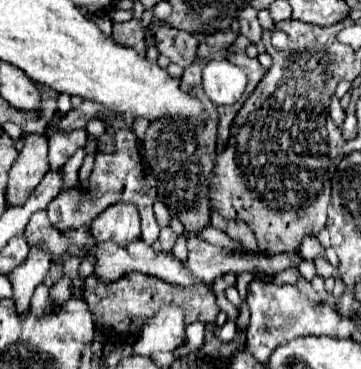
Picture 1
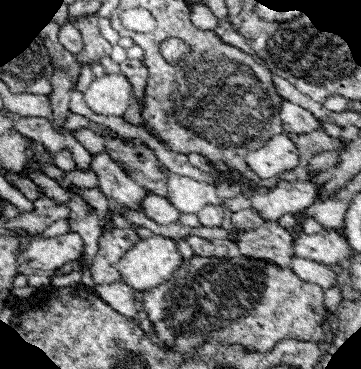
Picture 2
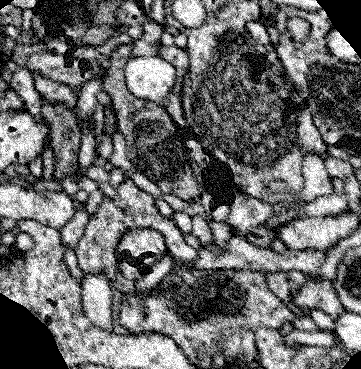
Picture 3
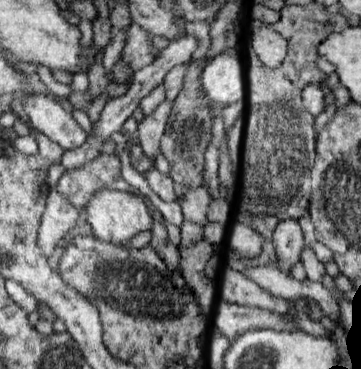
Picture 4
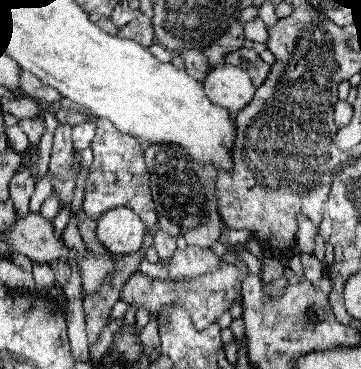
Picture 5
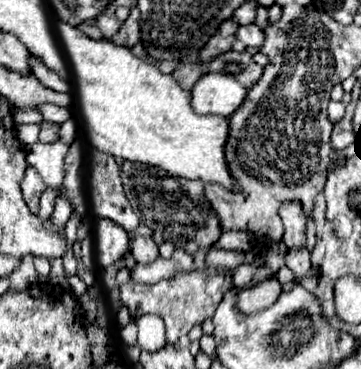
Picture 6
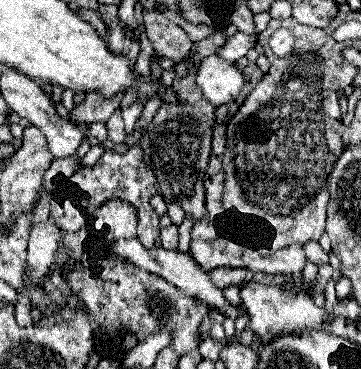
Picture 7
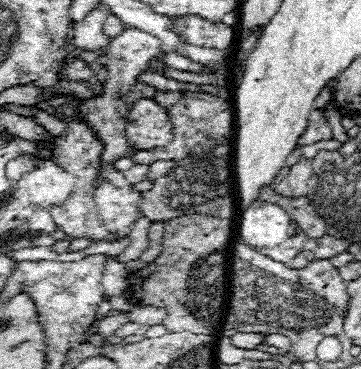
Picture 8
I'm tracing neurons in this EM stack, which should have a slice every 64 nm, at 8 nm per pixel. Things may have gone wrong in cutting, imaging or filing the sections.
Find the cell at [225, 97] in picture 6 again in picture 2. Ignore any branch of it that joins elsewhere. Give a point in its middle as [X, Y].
[109, 94]

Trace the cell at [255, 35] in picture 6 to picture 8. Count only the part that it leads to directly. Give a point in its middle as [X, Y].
[328, 246]

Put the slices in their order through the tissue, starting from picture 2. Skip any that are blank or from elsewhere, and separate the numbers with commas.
2, 4, 3, 7, 1, 8, 5, 6

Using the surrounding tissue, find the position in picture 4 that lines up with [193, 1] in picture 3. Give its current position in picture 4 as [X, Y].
[277, 37]

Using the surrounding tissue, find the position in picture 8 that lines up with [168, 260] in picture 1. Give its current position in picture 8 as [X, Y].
[116, 176]

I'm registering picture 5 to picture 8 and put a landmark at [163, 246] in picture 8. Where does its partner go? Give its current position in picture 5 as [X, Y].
[240, 223]

